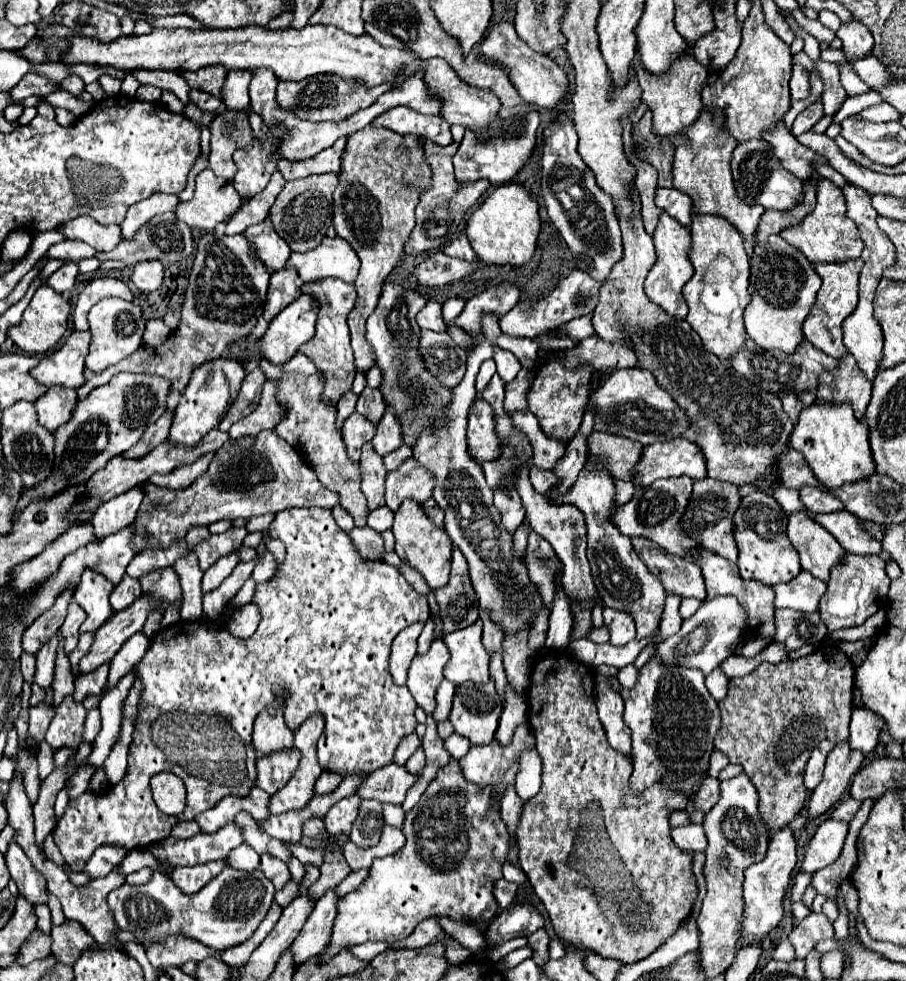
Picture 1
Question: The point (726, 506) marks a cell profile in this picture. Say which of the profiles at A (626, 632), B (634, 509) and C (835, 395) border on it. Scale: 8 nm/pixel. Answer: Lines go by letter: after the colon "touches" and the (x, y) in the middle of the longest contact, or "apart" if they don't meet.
A: apart
B: touches (682, 518)
C: apart

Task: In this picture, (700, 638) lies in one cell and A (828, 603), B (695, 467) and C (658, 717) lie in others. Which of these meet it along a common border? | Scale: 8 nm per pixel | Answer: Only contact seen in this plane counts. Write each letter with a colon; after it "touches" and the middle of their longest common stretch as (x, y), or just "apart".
A: apart
B: apart
C: touches (679, 665)

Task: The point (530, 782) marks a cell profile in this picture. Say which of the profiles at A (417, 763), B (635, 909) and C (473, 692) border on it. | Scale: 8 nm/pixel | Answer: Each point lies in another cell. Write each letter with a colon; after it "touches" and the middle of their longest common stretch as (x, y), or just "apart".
A: apart
B: touches (540, 774)
C: apart

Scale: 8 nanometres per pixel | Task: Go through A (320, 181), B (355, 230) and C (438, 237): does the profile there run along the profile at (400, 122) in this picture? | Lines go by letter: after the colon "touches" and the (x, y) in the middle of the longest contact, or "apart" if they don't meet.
A: apart
B: touches (397, 132)
C: touches (436, 142)

